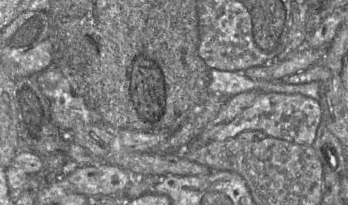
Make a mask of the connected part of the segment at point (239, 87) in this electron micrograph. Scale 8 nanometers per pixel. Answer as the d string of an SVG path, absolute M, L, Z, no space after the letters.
M210 69L210 82L208 85L209 93L219 93L227 97L247 92L281 92L298 93L320 100L319 81L312 81L303 84L287 84L280 81L267 81L248 78L244 71L222 71Z

